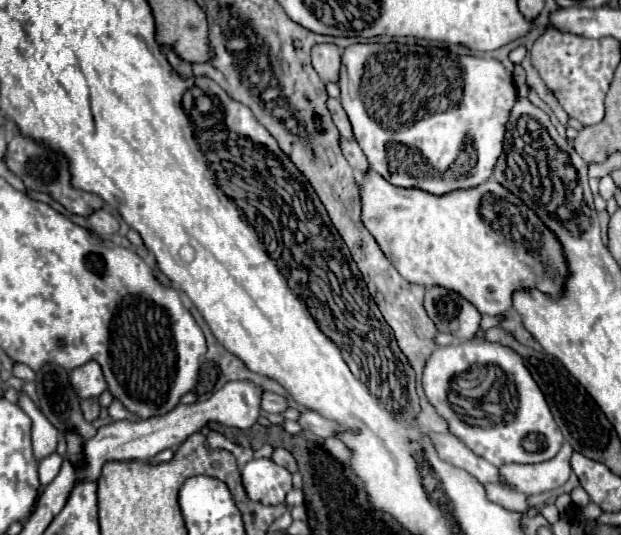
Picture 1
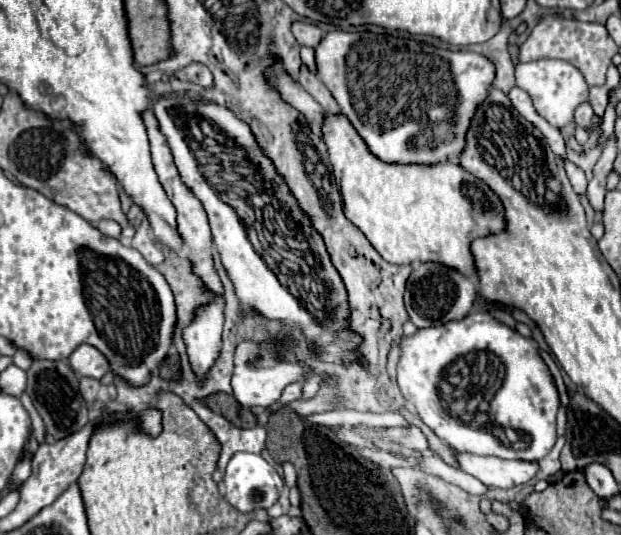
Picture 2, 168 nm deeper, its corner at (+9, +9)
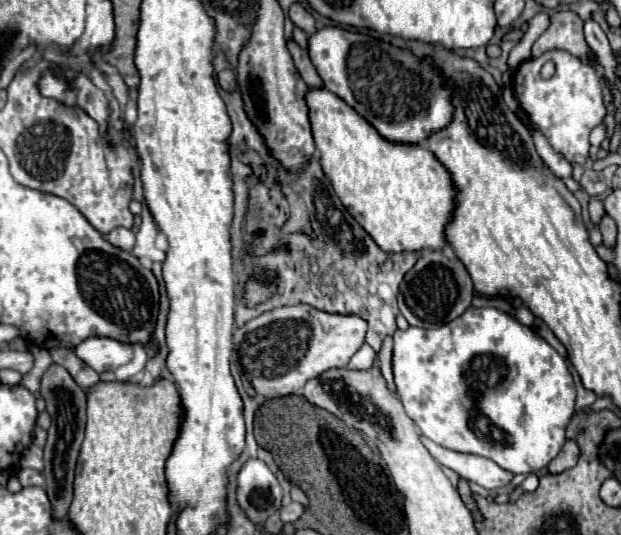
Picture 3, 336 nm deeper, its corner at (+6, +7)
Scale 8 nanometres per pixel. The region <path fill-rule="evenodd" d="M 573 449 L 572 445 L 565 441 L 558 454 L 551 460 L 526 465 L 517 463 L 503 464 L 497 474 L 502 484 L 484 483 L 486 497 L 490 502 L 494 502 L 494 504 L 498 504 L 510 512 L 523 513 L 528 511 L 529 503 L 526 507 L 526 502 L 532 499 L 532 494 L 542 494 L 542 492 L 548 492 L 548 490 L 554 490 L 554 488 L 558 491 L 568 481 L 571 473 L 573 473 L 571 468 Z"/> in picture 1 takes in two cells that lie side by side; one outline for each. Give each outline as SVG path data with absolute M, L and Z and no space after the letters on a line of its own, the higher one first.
M568 441L563 443L558 454L551 460L534 464L508 463L500 466L497 477L505 487L521 492L532 499L532 494L542 494L548 490L560 490L571 473L571 457L574 448Z
M484 483L483 486L490 502L494 502L510 512L523 513L529 510L529 503L526 507L529 499L521 492L505 487L503 484Z

